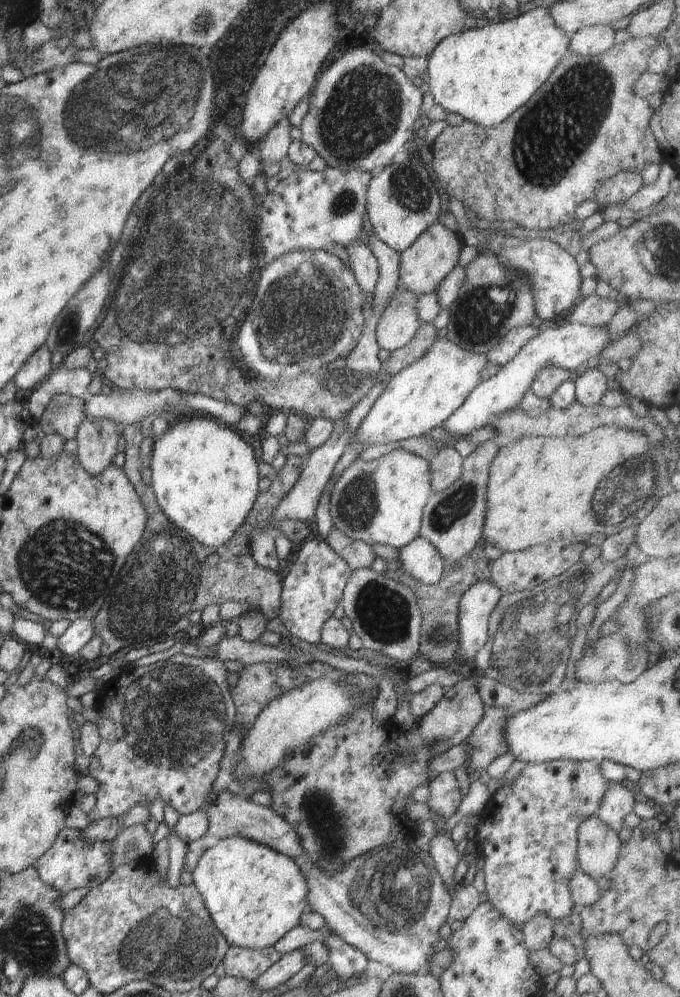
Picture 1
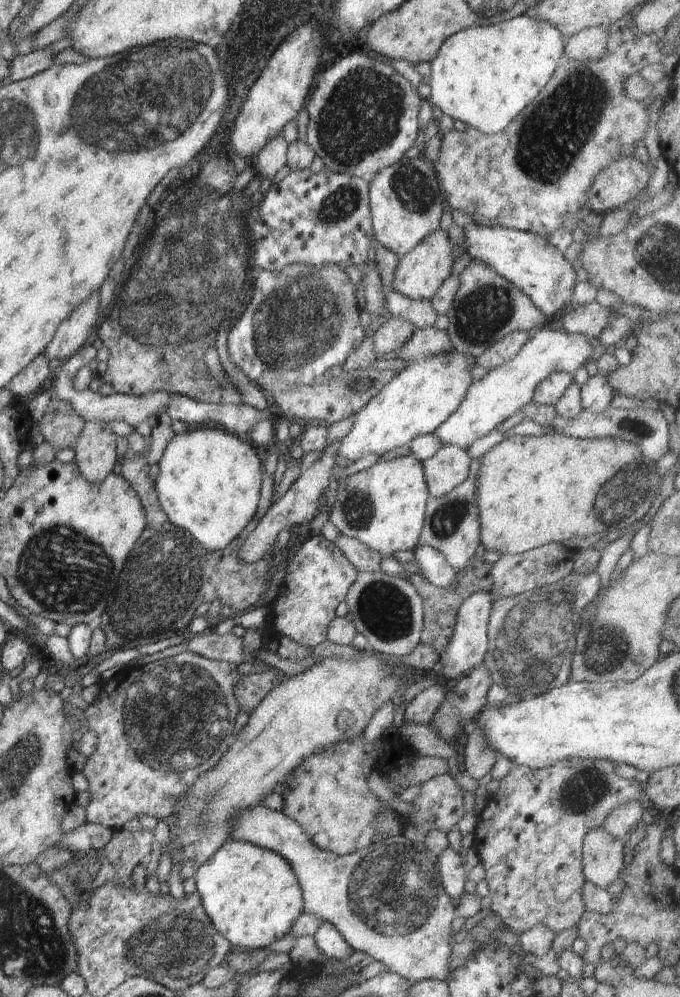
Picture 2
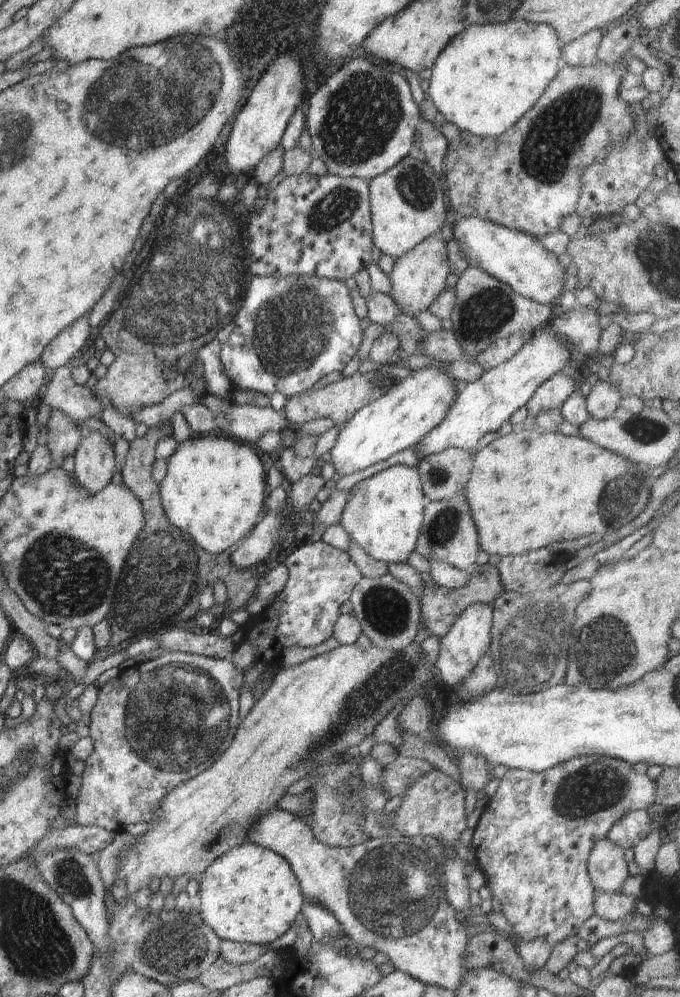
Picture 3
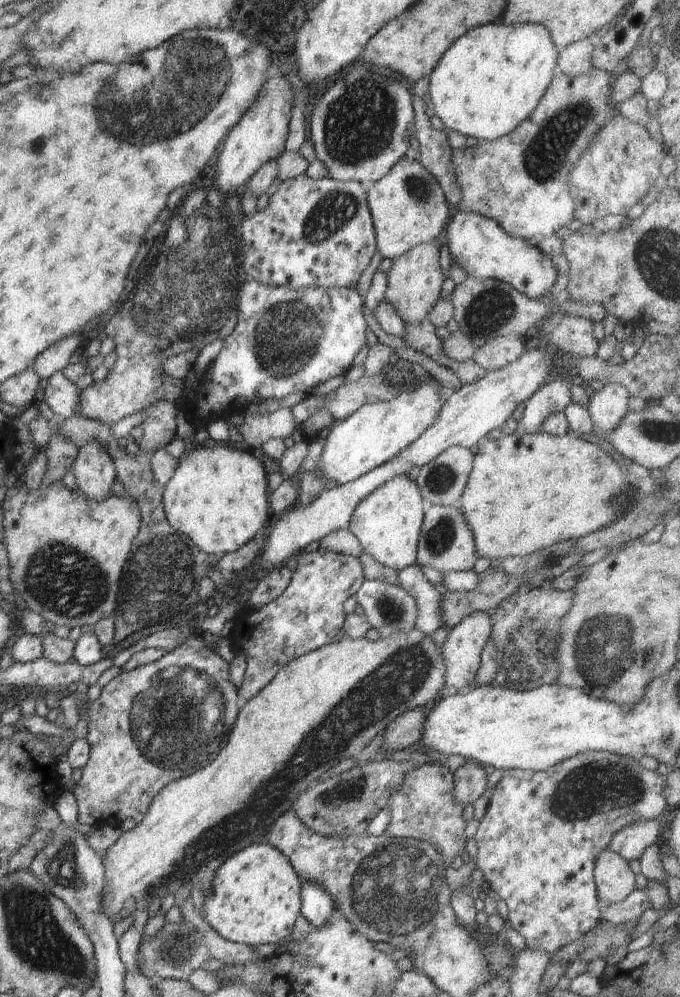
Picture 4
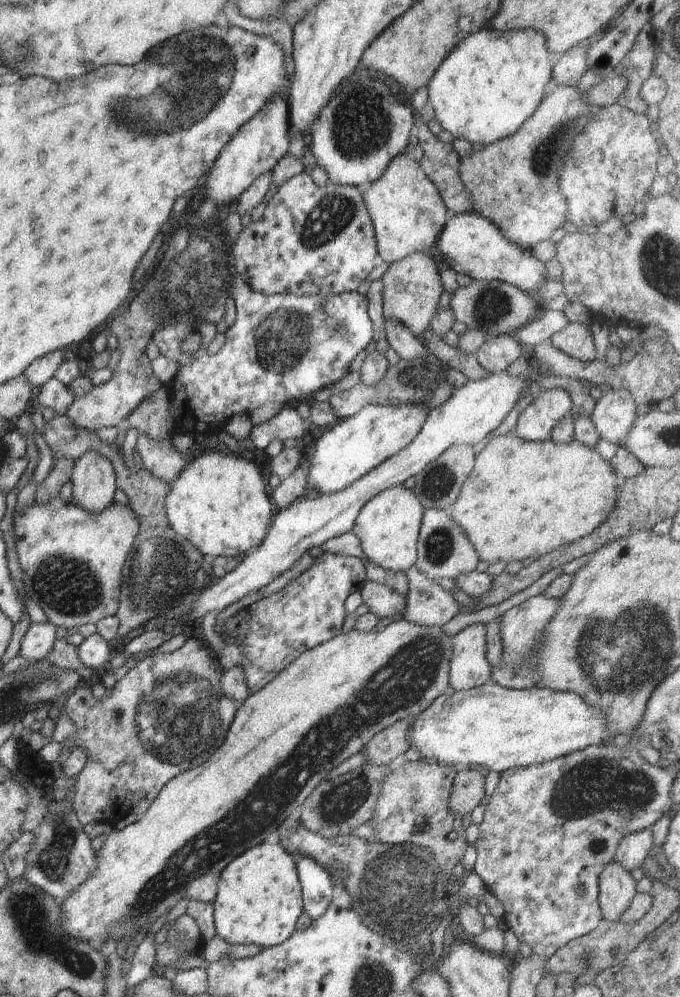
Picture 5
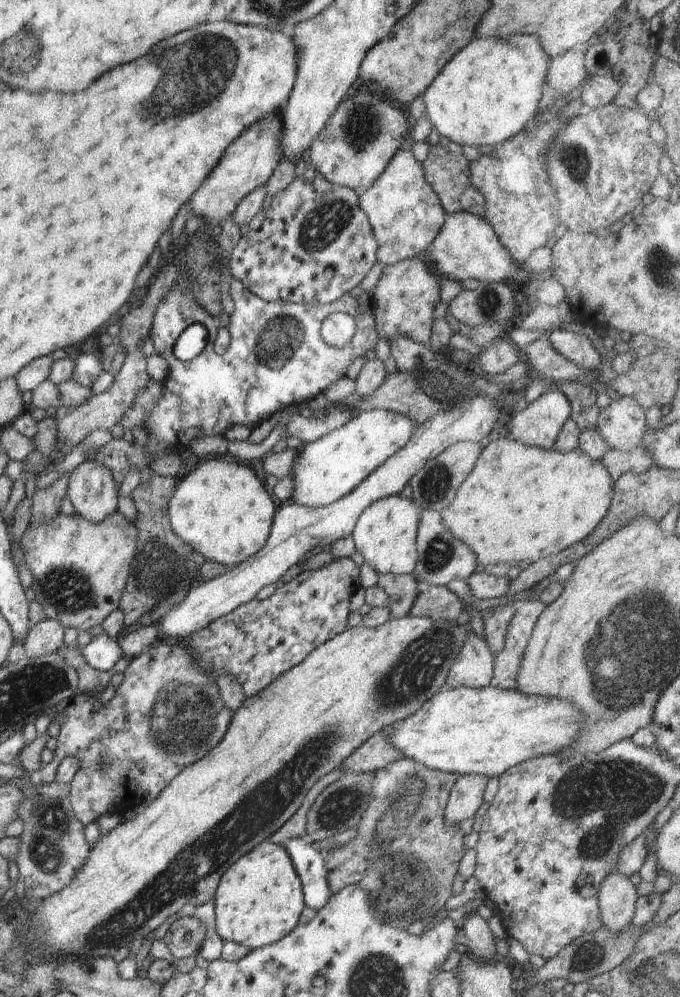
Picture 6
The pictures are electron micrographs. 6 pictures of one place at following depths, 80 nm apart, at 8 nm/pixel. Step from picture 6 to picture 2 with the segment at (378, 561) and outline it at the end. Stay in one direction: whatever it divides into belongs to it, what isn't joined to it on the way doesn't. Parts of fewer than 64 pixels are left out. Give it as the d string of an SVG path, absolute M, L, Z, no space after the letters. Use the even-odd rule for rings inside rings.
M411 454L377 461L367 469L341 479L334 486L329 521L340 533L355 538L380 556L412 551L419 544L430 496L423 464Z

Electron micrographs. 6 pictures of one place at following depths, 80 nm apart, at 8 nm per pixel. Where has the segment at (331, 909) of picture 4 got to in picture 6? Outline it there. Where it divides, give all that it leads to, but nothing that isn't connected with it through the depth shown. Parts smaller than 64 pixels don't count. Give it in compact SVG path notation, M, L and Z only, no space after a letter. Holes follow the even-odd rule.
M297 837L284 843L301 880L305 906L318 912L324 908L333 892L328 886L323 854L313 845L307 837Z

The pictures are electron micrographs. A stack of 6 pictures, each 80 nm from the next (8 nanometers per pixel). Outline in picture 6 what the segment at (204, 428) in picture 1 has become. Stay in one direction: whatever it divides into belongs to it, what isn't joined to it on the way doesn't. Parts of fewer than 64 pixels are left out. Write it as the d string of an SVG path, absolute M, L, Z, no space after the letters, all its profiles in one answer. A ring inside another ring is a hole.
M229 457L201 459L194 470L178 479L169 500L171 529L196 552L232 568L255 555L271 534L274 502L248 463Z

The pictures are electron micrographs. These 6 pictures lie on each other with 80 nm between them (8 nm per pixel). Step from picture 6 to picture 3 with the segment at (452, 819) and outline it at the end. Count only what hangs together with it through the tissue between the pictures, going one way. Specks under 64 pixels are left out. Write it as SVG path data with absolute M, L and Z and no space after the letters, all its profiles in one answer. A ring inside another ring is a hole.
M464 751L458 760L459 772L462 776L460 784L466 792L466 788L475 788L477 791L484 789L491 780L490 763L478 753Z

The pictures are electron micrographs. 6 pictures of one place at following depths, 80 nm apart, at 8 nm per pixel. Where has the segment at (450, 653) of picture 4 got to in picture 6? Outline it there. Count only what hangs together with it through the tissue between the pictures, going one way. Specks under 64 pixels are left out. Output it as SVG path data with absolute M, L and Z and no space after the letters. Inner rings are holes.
M468 633L458 656L447 673L446 688L481 689L491 684L495 658L487 642L476 633Z

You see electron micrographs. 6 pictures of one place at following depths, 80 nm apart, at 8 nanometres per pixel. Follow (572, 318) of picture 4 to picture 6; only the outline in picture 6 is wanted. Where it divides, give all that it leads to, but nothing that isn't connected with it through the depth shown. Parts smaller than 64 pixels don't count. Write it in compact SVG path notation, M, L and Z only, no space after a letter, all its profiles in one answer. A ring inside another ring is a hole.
M556 329L546 337L558 354L586 369L587 372L600 367L599 351L585 334Z

